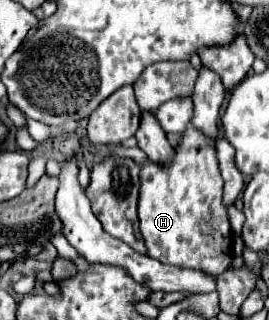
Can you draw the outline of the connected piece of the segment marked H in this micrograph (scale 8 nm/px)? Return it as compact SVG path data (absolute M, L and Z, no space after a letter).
M192 125L186 127L172 165L160 167L146 161L140 181L140 233L152 259L182 269L198 269L212 277L232 267L232 227L228 209L222 201L224 181L218 169L216 151Z

